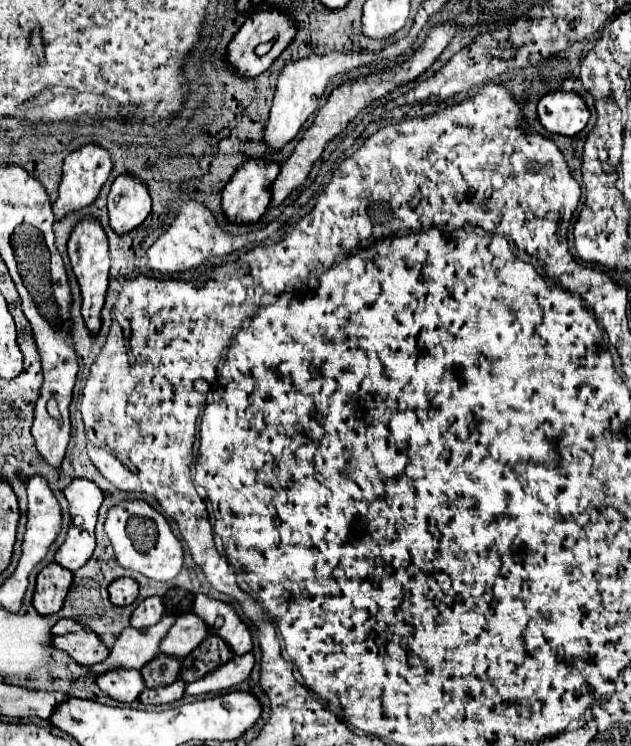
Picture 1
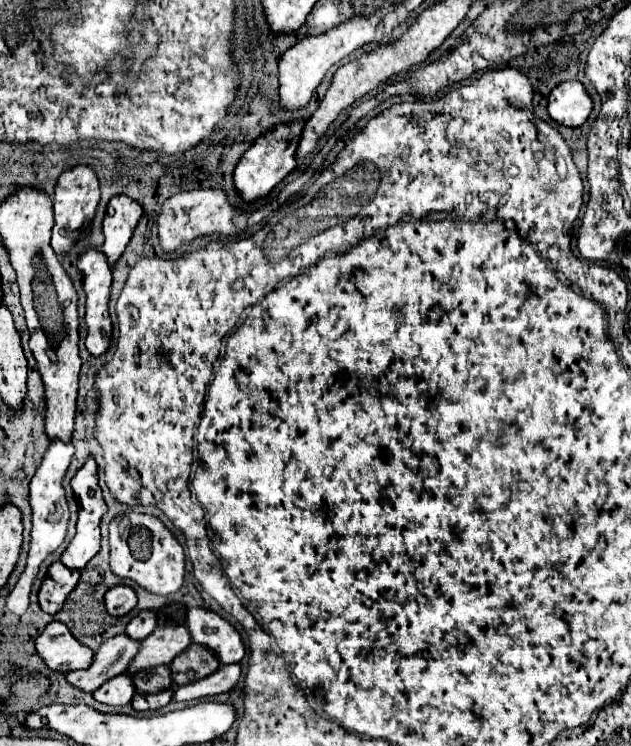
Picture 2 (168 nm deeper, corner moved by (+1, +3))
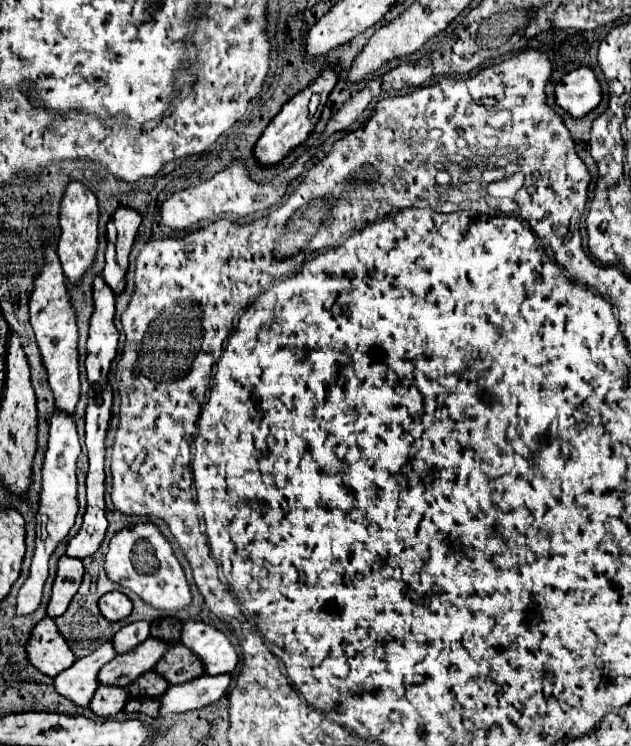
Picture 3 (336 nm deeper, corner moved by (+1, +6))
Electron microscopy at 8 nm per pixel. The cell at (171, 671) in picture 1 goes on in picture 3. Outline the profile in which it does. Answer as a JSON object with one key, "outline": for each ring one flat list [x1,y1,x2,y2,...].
{"outline":[[154,670,142,674,134,684,128,686,128,692,132,698,158,698,168,690,168,682,160,680]]}

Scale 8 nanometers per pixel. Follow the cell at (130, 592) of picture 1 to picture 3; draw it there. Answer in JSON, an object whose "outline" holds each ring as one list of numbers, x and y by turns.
{"outline":[[108,592,98,600,98,608,106,620,116,622,116,620,124,620,126,616,130,616,132,602,122,592]]}

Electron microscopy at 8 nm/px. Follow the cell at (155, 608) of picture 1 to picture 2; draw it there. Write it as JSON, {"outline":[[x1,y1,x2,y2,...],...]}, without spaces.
{"outline":[[144,609,126,625,126,635,134,639,144,639,154,631,154,627,156,627,156,613]]}

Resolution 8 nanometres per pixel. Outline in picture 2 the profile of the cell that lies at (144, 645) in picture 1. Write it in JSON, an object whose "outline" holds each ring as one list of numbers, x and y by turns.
{"outline":[[126,633,116,635,112,639,108,639,94,655,94,663,88,669,82,671,70,671,66,673,66,679,74,685,80,687,82,691,96,691,102,683,106,683,108,679,126,673,128,665,132,663,132,659,136,657,138,649,140,649,138,639,128,637]]}

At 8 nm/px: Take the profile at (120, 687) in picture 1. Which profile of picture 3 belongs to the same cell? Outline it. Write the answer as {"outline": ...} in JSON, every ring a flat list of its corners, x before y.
{"outline":[[98,688,92,702,90,702,90,710,98,716,114,716,118,714,128,700,128,692,124,688]]}

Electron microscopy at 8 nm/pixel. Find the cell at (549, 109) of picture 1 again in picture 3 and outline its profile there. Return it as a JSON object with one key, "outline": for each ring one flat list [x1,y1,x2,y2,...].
{"outline":[[590,68,572,70,556,84,556,102,574,118,586,116,600,104,600,100,602,88]]}

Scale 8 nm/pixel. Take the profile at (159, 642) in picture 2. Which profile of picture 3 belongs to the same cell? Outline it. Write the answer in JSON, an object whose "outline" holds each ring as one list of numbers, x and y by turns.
{"outline":[[148,638,144,640,144,644,138,644,132,652,120,654,114,660,110,660,110,664,100,668,98,682,102,686,126,688,138,676,152,670,156,666,156,660,160,660,160,656,166,652,166,648,168,648,166,642]]}

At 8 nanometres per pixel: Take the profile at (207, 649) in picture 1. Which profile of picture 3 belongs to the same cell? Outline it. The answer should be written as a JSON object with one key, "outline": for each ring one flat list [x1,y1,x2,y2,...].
{"outline":[[178,642,166,650,166,654,154,666,154,672,158,672,170,684,184,684,200,678,204,674,204,668,196,654]]}

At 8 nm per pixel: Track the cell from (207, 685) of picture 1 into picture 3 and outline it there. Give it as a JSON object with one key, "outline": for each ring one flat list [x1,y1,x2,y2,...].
{"outline":[[204,674,196,680,190,680,188,684,170,686,168,692,160,698,160,716,182,714,188,710,214,704,222,698,228,684,230,684,230,674,222,674,222,676]]}

